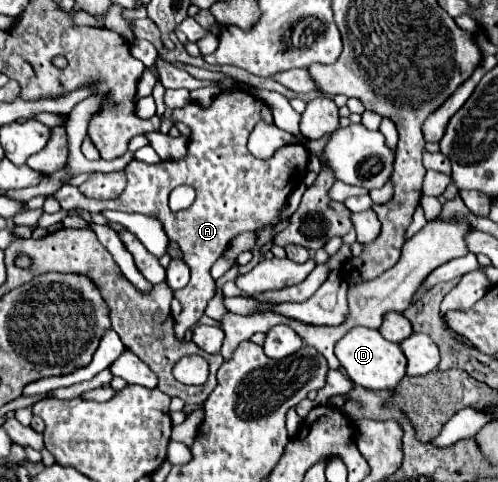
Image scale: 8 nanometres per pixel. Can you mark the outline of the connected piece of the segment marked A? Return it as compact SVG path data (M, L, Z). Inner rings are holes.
M226 90L216 96L208 108L196 102L184 108L176 108L170 116L172 122L182 122L192 130L188 154L182 160L164 160L158 164L146 164L140 160L130 162L126 168L128 186L116 200L86 198L76 186L70 184L64 184L58 192L54 192L54 198L66 212L74 208L82 208L86 212L122 210L148 214L164 222L168 236L178 240L182 260L190 268L188 285L174 292L174 297L182 307L180 315L174 318L174 331L179 339L183 339L186 332L200 320L210 298L216 294L216 282L210 276L214 262L224 254L228 244L238 234L276 224L278 212L282 210L288 194L306 174L308 150L302 144L288 144L268 160L258 160L248 152L248 136L252 128L262 120L262 112L264 122L270 124L270 108L244 90ZM180 184L190 184L196 190L196 200L190 208L172 214L168 208L168 196Z

